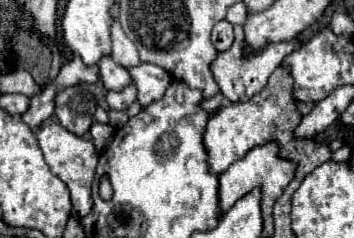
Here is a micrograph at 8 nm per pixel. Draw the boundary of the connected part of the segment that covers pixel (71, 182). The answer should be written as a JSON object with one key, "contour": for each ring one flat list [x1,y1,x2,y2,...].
{"contour":[[47,121,43,123,37,133,35,133,39,147,45,155,45,163,49,165,49,169,67,185,69,193,71,193,71,203,73,203,73,217,81,219,91,211,91,183,95,177,95,167,99,161,99,153,95,149,95,145,91,141,85,141,73,133,69,133,65,127,61,127,57,121]]}

